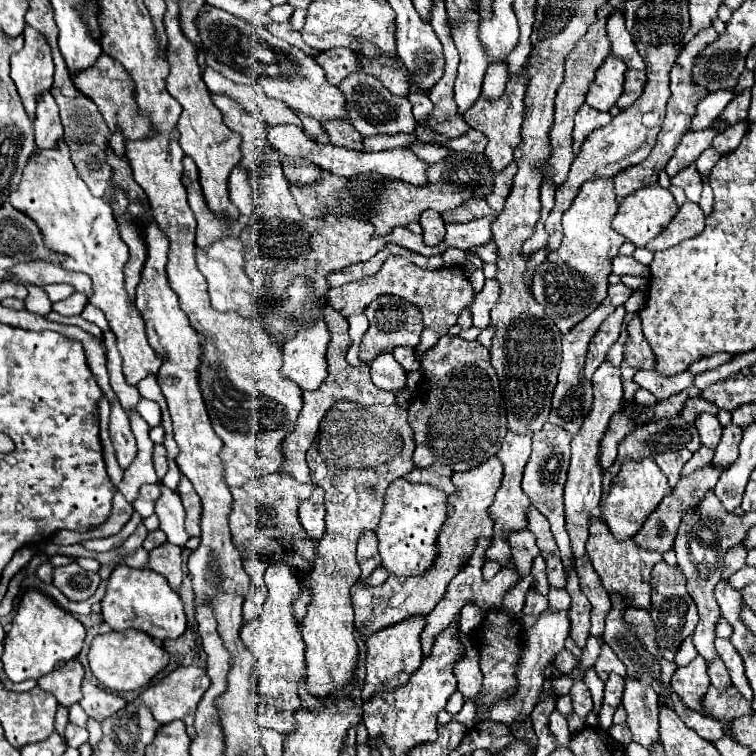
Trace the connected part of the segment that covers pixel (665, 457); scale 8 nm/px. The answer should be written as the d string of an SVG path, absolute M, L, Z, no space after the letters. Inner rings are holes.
M682 448L682 450L676 450L676 452L656 454L654 460L656 460L656 464L660 466L660 470L668 476L670 486L676 486L676 482L678 482L678 478L680 478L680 470L682 470L682 466L690 460L690 456L692 456L692 452L686 450L686 448Z

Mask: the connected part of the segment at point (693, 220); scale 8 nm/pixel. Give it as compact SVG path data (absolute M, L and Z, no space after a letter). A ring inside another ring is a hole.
M684 202L680 206L680 210L676 212L676 216L672 218L672 222L652 242L648 242L646 248L650 252L666 250L688 238L694 238L702 230L704 230L704 214L702 214L700 206L692 204L692 202Z

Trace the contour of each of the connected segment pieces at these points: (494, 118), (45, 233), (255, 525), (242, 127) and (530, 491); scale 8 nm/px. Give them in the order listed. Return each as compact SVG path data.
M524 68L524 74L520 76L520 82L512 82L512 86L506 86L506 92L502 94L502 98L492 102L484 102L484 98L478 98L476 106L472 106L468 114L464 114L464 120L472 128L478 128L488 136L488 146L484 150L484 156L488 158L494 174L498 174L512 162L512 150L516 142L520 142L520 126L522 126L522 114L524 114L524 82L528 82L526 68Z
M60 140L58 150L44 150L40 156L28 160L22 182L16 192L10 194L10 204L32 218L42 234L44 246L52 252L64 254L60 266L76 272L84 272L92 280L90 304L100 308L116 334L116 346L124 360L124 376L128 384L136 386L140 378L158 374L162 358L148 344L144 332L144 320L132 302L128 302L124 290L124 262L128 260L128 246L122 242L110 204L104 198L96 198L78 176L76 166L70 160L68 146Z
M266 474L264 478L256 478L244 486L232 486L232 510L228 514L230 530L236 542L262 546L262 554L266 560L280 560L300 572L312 570L312 558L316 558L316 544L296 518L296 510L302 498L308 498L312 492L312 484L300 484L288 474Z
M212 94L212 102L222 112L224 124L230 126L230 130L242 134L242 160L240 166L244 166L252 174L252 184L256 186L256 208L254 216L244 228L240 240L244 244L244 256L246 256L246 272L250 278L254 274L266 276L268 274L268 288L270 288L270 300L282 300L286 298L286 288L296 276L306 276L316 296L328 294L328 280L326 276L332 272L338 272L350 264L364 262L372 254L380 252L388 242L396 242L398 246L404 246L412 252L418 252L422 256L434 256L444 252L448 246L426 246L422 242L422 236L412 234L408 228L396 228L388 238L372 238L372 228L368 222L354 220L354 218L306 218L300 214L290 190L288 180L282 174L282 164L278 158L276 148L268 142L268 126L264 118L256 118L248 114L240 104L236 104L230 96L224 94Z
M546 422L546 426L542 426L542 430L538 430L534 434L532 456L530 456L528 464L524 466L524 478L522 478L522 490L524 490L524 494L530 498L532 506L538 508L546 516L546 520L552 526L552 534L556 538L556 544L560 548L562 562L564 562L566 568L572 564L572 552L570 552L568 532L564 528L562 492L564 492L566 470L568 470L568 462L570 462L570 440L572 440L570 434L564 434L564 430L560 430L558 426L552 426L550 422Z

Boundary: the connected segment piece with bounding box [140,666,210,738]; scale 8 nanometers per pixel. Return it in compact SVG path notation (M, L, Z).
M180 666L174 672L170 672L166 678L162 678L158 684L148 686L140 694L140 700L150 708L156 722L168 724L172 720L182 720L186 724L186 728L188 728L188 736L196 738L194 714L196 714L196 706L198 706L200 698L204 696L204 692L208 690L208 686L210 686L210 678L208 678L206 670L196 668L196 666Z

